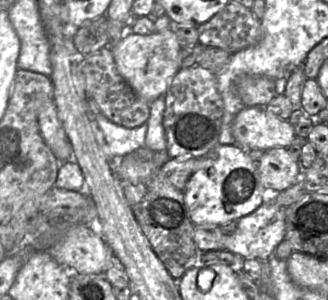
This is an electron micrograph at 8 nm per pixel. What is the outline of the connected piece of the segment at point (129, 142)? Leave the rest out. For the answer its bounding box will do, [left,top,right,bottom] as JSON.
[88,97,147,158]

